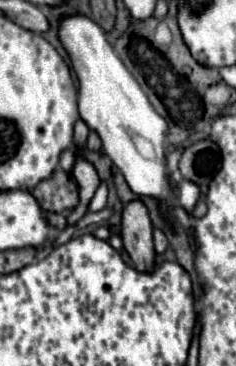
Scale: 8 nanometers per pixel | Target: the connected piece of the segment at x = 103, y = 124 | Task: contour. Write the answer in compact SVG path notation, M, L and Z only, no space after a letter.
M69 16L61 20L59 28L61 44L69 52L73 70L79 80L79 116L81 120L99 134L103 142L103 152L113 160L113 164L123 172L129 188L135 196L149 196L157 200L159 214L163 222L173 228L175 220L175 200L177 190L171 186L167 174L167 154L165 154L165 136L167 120L149 104L145 92L131 72L121 64L119 56L105 38L105 32L85 16Z

